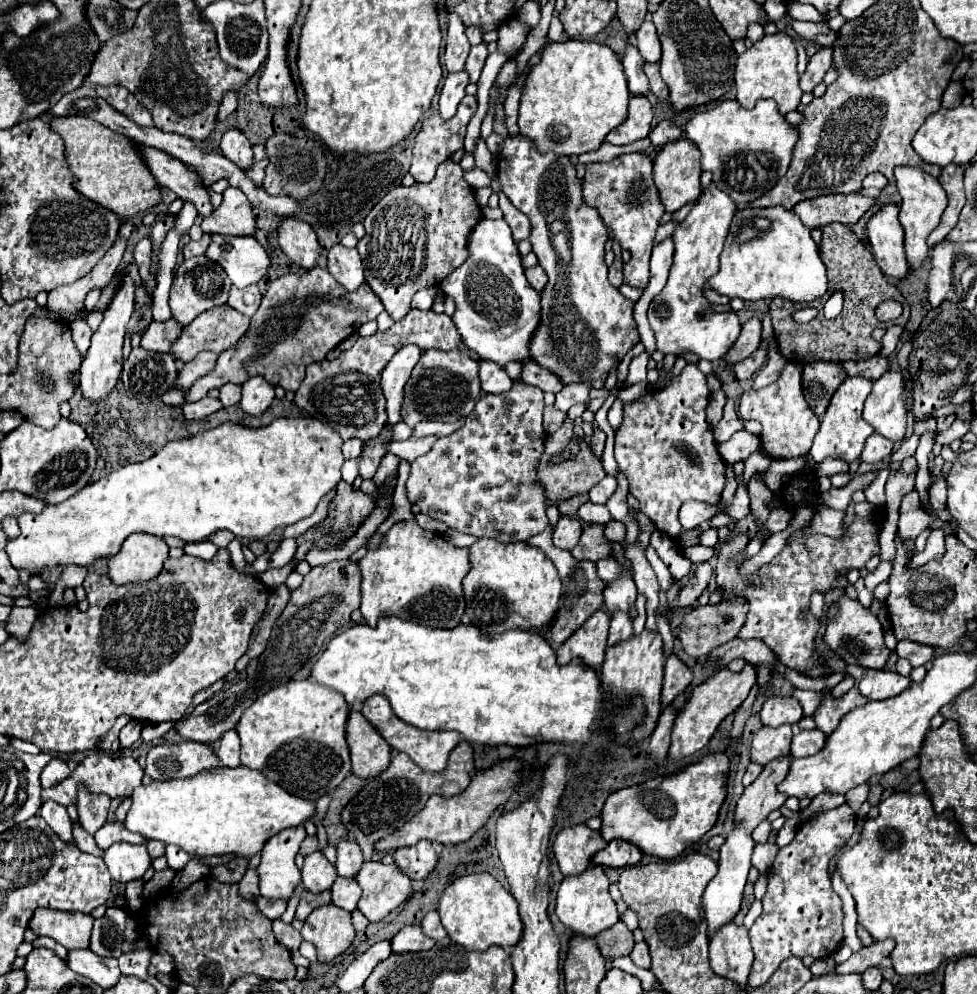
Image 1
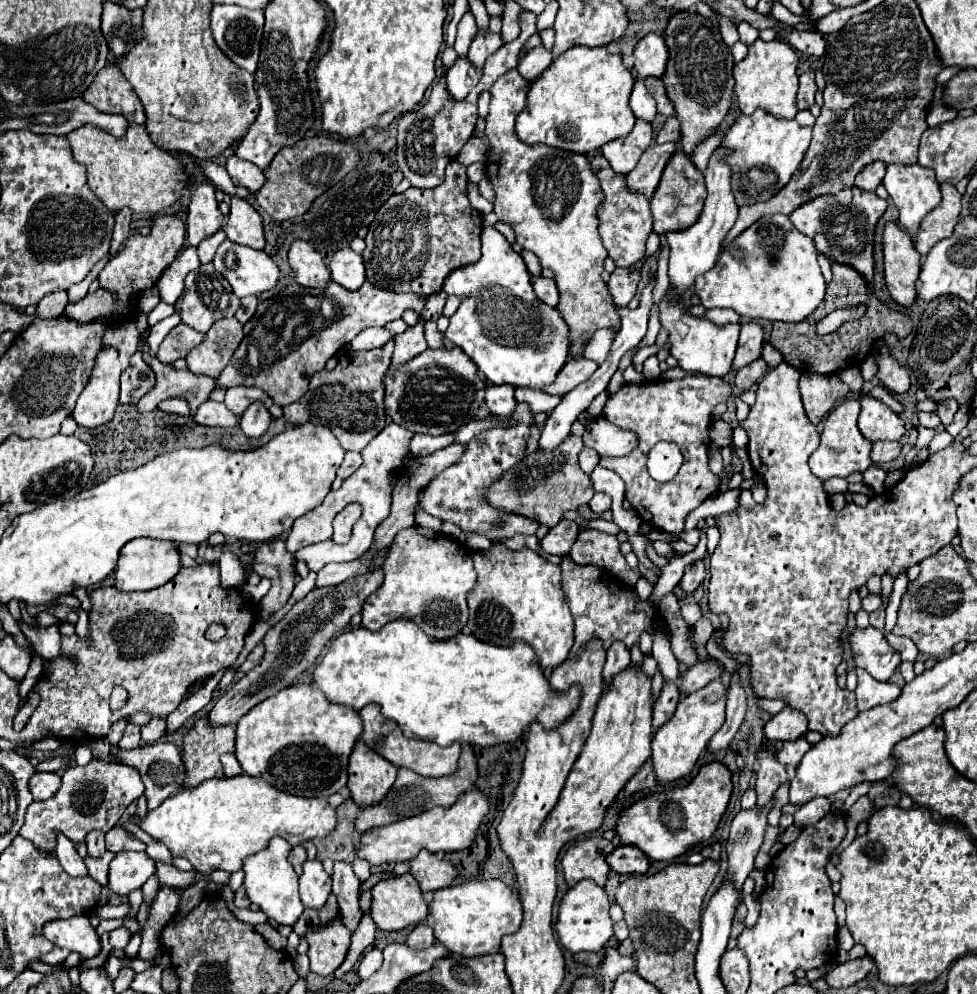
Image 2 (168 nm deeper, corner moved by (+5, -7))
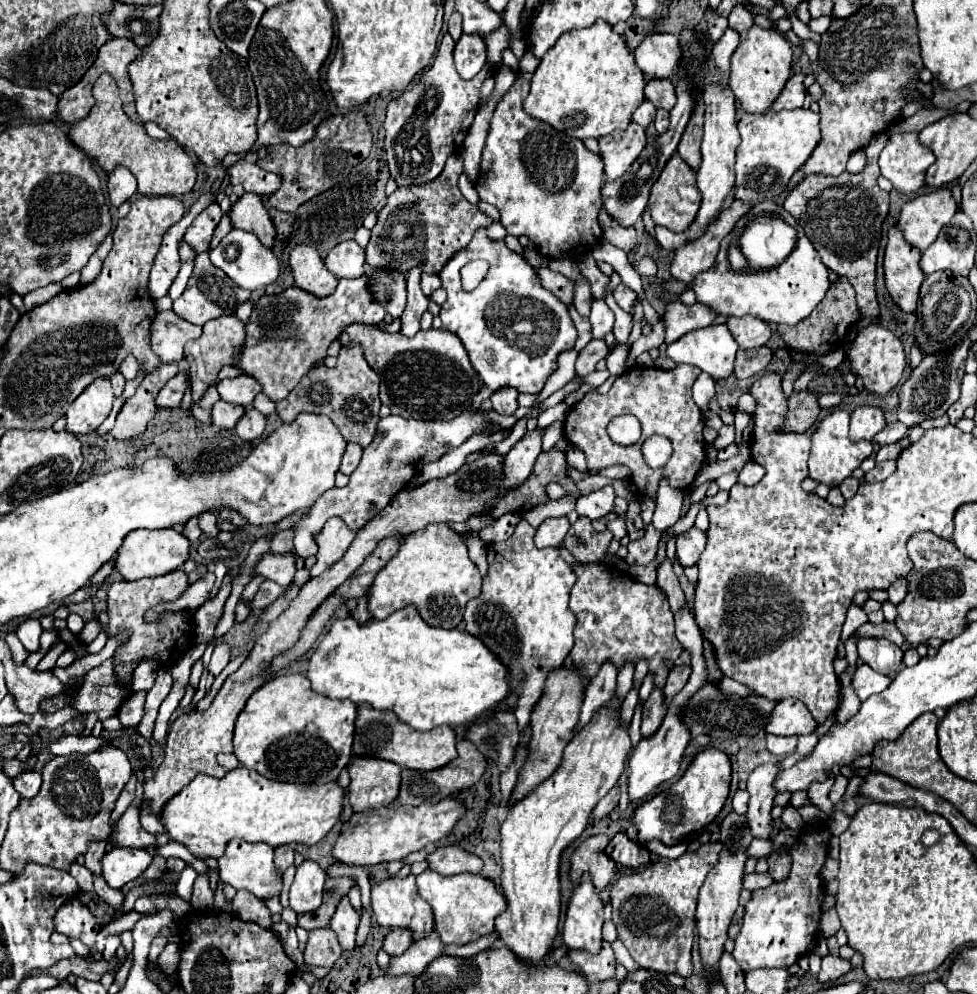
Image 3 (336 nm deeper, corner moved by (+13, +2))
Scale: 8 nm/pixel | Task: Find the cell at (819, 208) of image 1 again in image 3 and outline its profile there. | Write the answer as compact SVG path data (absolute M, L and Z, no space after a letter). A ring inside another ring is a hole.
M887 134L875 136L865 146L867 166L859 174L843 172L839 176L809 174L785 198L785 210L805 230L807 238L819 252L823 264L839 276L845 276L857 294L857 306L863 318L877 318L879 304L875 298L875 264L881 242L881 224L889 212L889 192L877 186L879 152L887 142Z

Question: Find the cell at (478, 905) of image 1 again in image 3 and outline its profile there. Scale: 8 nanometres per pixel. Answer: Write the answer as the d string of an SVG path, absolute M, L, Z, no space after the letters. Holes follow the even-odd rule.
M425 870L417 876L417 890L421 898L429 902L435 914L435 930L445 944L469 944L481 934L491 934L495 930L493 922L497 914L501 914L507 906L503 892L495 886L493 880L471 872L443 876L435 870Z

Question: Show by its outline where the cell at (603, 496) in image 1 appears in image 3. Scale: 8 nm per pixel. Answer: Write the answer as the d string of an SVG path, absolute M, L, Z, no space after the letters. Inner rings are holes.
M605 486L593 494L579 496L575 510L579 512L579 516L597 520L597 518L611 514L613 506L615 506L615 490L613 490L613 486Z

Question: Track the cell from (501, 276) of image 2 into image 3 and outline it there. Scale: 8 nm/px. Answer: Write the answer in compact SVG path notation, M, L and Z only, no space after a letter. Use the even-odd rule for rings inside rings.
M481 228L471 244L445 264L445 270L441 270L439 276L449 294L439 314L443 330L459 336L469 354L469 362L483 384L491 392L511 386L519 392L539 394L547 378L557 370L557 356L575 346L577 330L567 306L541 286L535 268L519 254L511 252L503 240L489 240L485 228ZM471 260L487 260L489 272L475 290L465 292L461 288L459 272Z

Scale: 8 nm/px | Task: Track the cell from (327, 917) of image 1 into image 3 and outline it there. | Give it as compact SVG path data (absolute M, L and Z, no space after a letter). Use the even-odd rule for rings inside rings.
M331 928L311 930L309 942L307 942L307 948L305 948L305 964L333 968L337 958L341 956L341 952L343 950L341 950L337 936L333 934Z

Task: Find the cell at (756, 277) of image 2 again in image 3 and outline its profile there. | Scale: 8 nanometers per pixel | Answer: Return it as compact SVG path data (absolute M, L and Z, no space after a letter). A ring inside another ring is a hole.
M763 202L763 204L755 206L753 210L749 210L747 216L743 216L739 220L735 230L723 240L721 250L719 250L717 260L715 260L715 266L707 272L701 272L695 278L693 292L697 296L697 302L711 308L715 314L725 314L725 316L745 316L747 314L747 316L757 316L769 324L771 322L773 324L799 324L825 298L825 294L831 286L829 270L821 262L817 250L813 248L813 244L807 240L807 236L801 230L801 238L797 242L797 248L793 250L793 254L789 254L789 258L781 266L777 266L777 270L733 272L729 268L729 260L727 260L729 242L731 242L733 234L741 232L745 222L749 222L749 218L755 218L757 214L777 214L777 216L785 218L785 222L789 222L791 226L797 226L797 220L775 202Z

